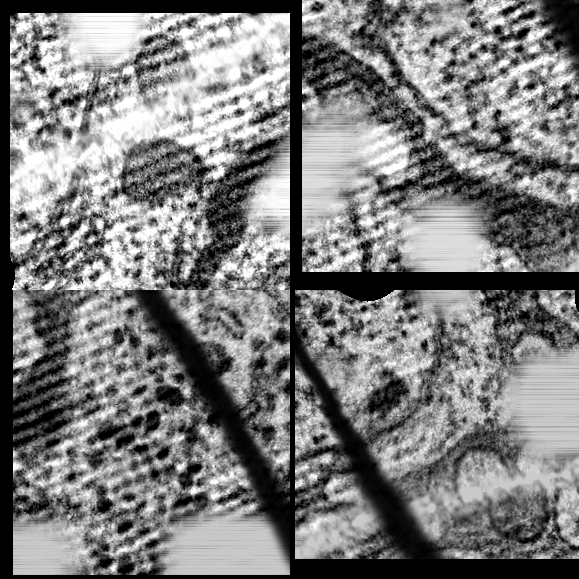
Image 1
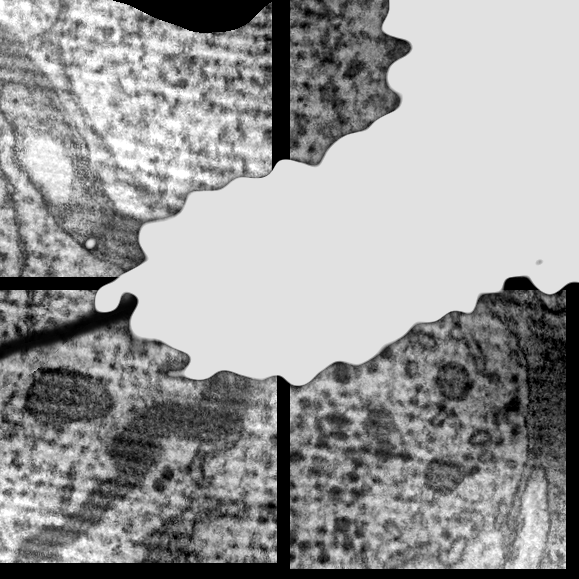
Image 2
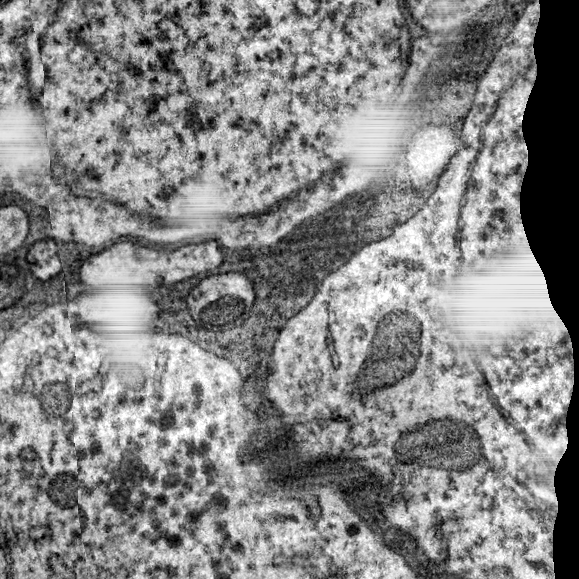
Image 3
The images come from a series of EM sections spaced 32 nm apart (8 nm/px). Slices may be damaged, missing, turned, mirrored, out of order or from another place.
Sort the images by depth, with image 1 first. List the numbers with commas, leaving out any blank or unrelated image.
1, 2, 3

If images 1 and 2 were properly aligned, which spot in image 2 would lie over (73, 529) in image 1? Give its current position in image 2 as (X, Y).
(240, 528)

